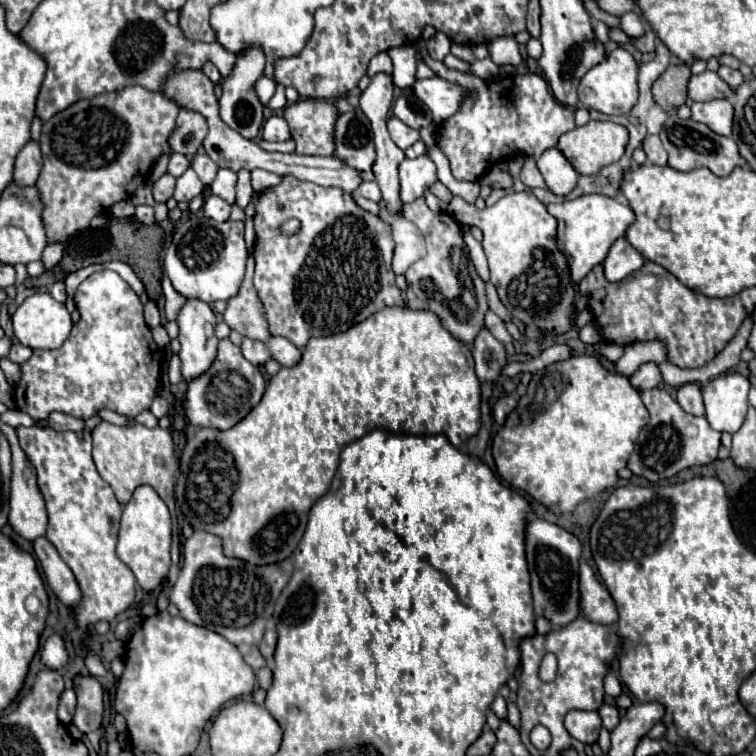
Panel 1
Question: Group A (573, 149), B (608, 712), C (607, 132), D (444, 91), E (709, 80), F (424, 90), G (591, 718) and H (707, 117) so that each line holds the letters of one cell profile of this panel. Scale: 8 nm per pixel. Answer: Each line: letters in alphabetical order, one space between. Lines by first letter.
A C
B
D F
E
G
H

